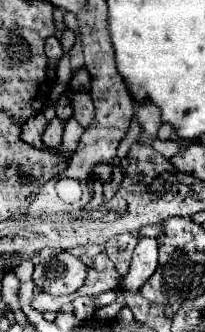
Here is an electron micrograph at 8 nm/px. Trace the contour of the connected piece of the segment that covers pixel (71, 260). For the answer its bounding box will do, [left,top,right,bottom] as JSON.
[34,251,88,295]

